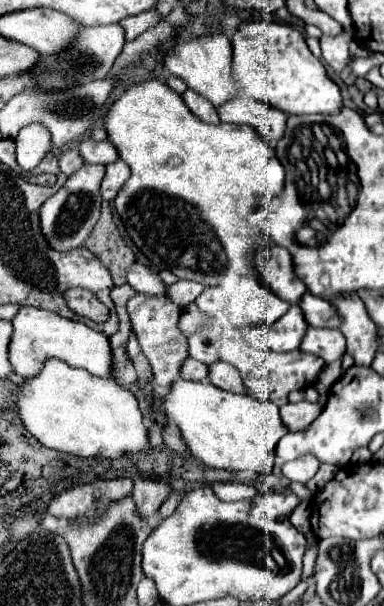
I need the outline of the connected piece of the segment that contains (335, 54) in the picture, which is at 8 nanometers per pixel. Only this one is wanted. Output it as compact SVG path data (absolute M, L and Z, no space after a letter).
M343 30L337 36L321 36L321 50L323 50L323 60L335 68L335 72L341 72L347 64L349 58L349 42L353 34Z

